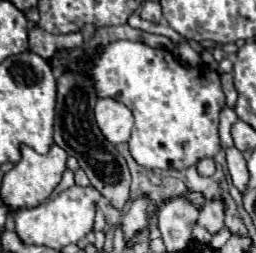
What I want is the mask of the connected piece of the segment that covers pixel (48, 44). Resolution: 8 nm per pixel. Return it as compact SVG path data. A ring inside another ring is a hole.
M32 28L30 34L30 50L42 56L44 60L52 60L56 52L60 50L74 50L82 46L82 34L72 32L72 34L48 34L42 28Z

